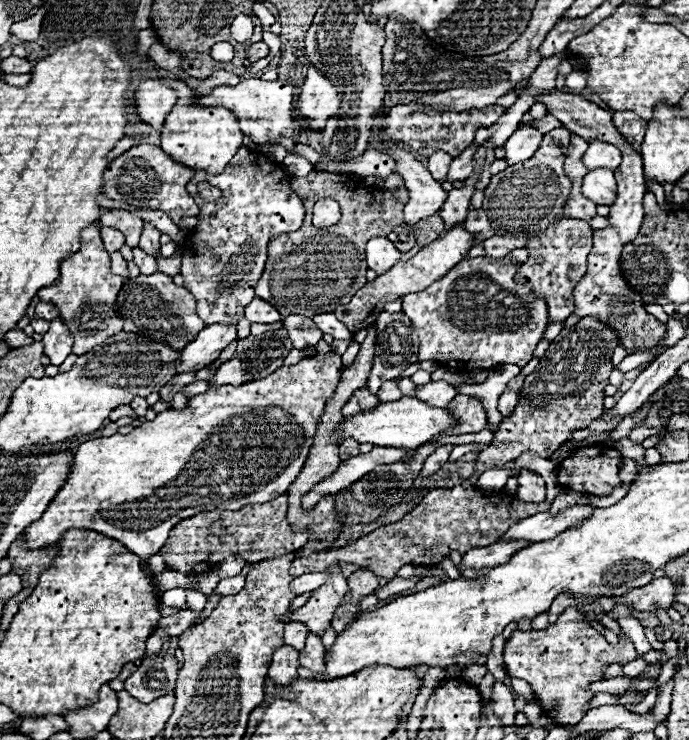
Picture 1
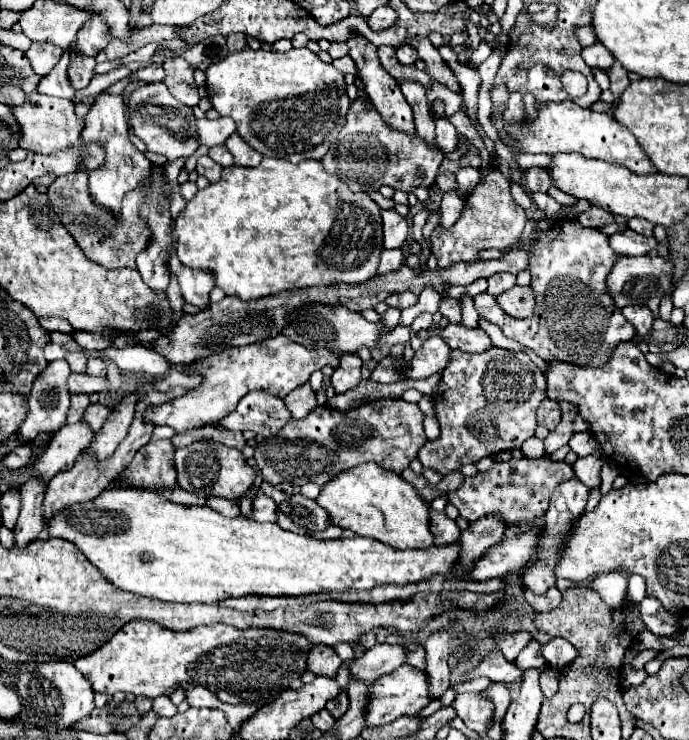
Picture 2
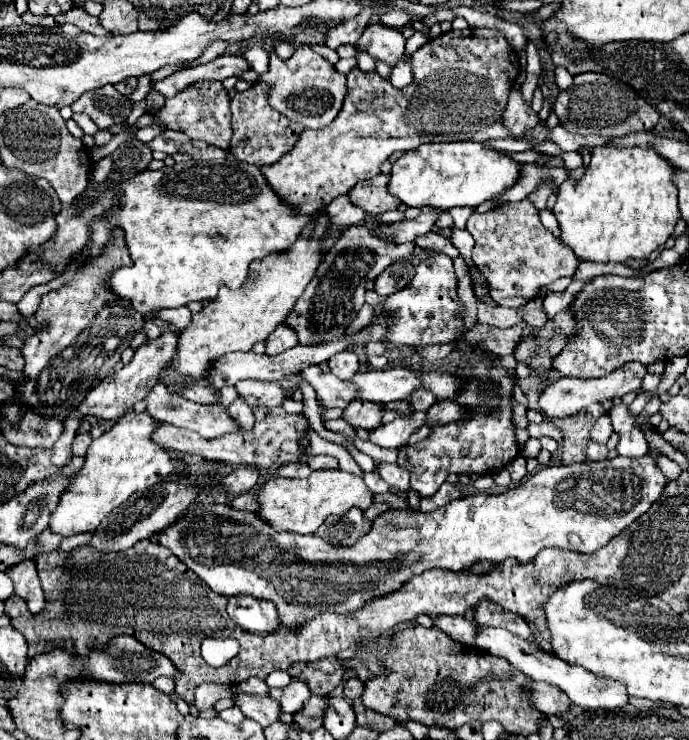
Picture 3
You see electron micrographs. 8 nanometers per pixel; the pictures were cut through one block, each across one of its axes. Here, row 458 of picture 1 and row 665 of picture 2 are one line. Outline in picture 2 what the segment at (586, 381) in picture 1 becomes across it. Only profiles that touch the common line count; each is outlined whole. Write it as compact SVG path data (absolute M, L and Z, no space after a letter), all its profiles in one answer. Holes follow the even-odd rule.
M492 650L486 658L482 658L482 662L470 670L466 676L468 680L474 680L474 678L480 678L480 676L486 676L490 678L492 682L516 682L522 678L522 668L518 668L514 662L508 662L500 650Z

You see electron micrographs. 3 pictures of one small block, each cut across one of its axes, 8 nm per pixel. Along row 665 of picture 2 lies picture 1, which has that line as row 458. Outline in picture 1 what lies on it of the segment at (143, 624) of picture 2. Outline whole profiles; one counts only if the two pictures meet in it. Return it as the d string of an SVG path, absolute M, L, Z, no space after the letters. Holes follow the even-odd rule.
M314 354L302 358L294 366L280 366L260 380L240 386L210 386L208 392L190 398L184 410L164 410L154 420L136 426L128 434L114 434L108 438L82 442L74 454L74 470L70 472L70 478L48 504L42 518L26 528L28 548L36 550L42 546L52 546L66 530L86 528L122 542L130 552L146 560L148 556L158 554L168 538L168 530L172 530L184 518L210 510L238 510L246 504L262 504L282 496L296 480L304 460L308 458L316 426L328 398L334 394L336 384L340 382L342 370L344 366L340 354ZM194 474L202 474L202 506L198 506ZM134 500L146 500L146 510L126 510L126 502Z

